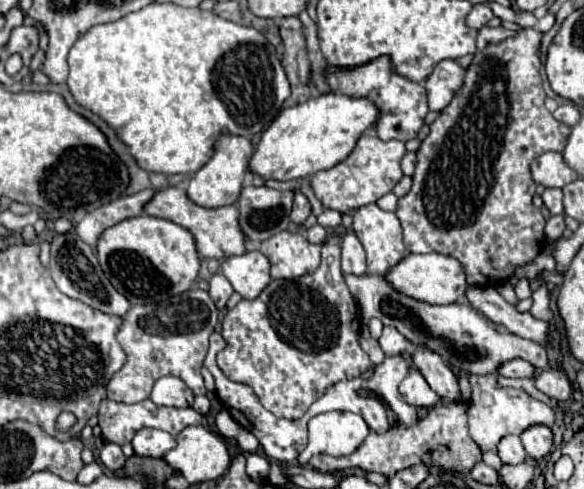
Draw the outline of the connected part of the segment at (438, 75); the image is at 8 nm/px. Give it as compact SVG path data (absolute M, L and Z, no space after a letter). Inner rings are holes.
M444 59L434 67L432 75L424 83L428 91L428 105L432 111L442 111L452 101L452 97L464 83L464 75L466 69L462 69L452 59Z

